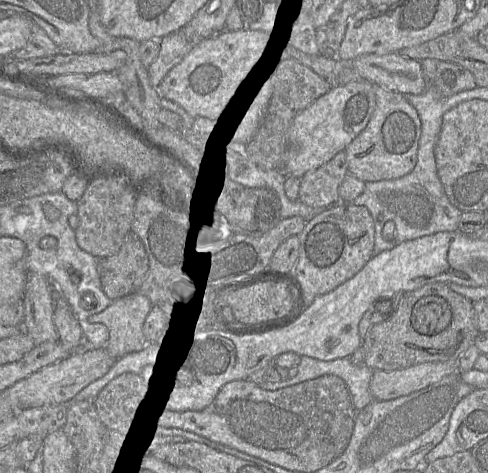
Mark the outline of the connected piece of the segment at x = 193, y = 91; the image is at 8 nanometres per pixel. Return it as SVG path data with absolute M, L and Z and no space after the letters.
M247 27L237 31L224 30L193 47L175 65L157 87L160 95L179 104L192 117L216 117L240 95L261 80L272 68L292 51L292 41L286 32L265 32Z

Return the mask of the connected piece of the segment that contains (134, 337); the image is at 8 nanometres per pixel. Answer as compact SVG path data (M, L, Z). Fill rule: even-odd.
M135 290L111 300L104 310L89 317L91 323L102 323L108 328L105 349L113 359L144 347L142 327L151 307L149 299Z

